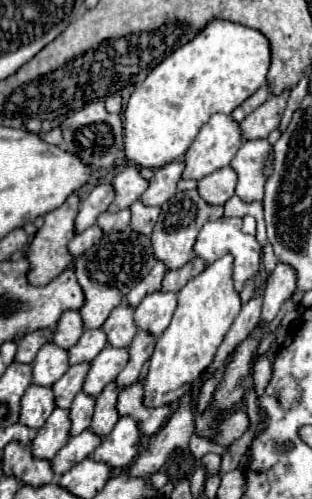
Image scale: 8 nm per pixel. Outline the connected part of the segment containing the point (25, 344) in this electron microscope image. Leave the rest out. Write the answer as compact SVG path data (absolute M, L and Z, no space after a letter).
M44 328L44 330L36 330L26 334L20 342L18 342L18 352L16 352L16 360L24 362L24 364L32 364L40 346L52 340L52 330Z

